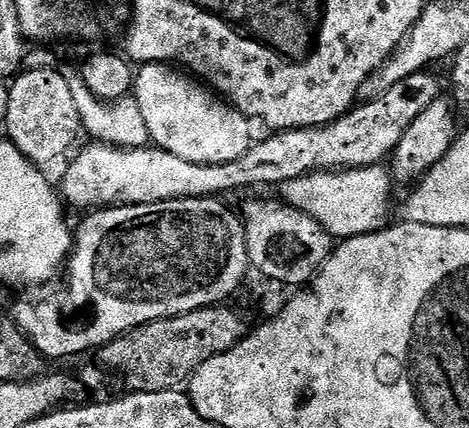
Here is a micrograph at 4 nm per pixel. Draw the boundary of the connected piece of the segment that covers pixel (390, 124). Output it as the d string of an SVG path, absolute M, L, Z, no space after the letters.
M422 70L417 75L398 81L386 94L378 99L370 99L353 106L346 115L340 116L327 127L304 127L301 131L272 133L257 142L238 161L210 165L209 163L191 163L169 151L162 151L155 145L124 150L100 142L89 142L85 151L75 152L76 160L64 171L64 191L62 199L69 208L103 209L105 207L133 207L139 203L165 203L171 199L210 199L224 197L227 191L240 191L243 187L264 187L267 183L279 185L291 179L300 179L313 171L342 171L359 167L376 167L387 160L396 150L402 133L410 129L417 117L438 98L441 98L440 83L434 76Z

